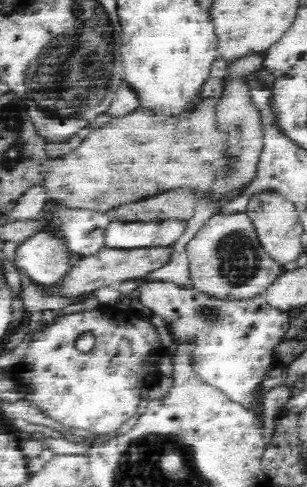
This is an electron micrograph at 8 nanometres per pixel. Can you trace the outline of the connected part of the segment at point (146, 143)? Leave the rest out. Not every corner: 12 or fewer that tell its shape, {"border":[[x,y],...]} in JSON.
{"border":[[215,101],[111,119],[44,173],[46,195],[109,213],[227,175]]}

